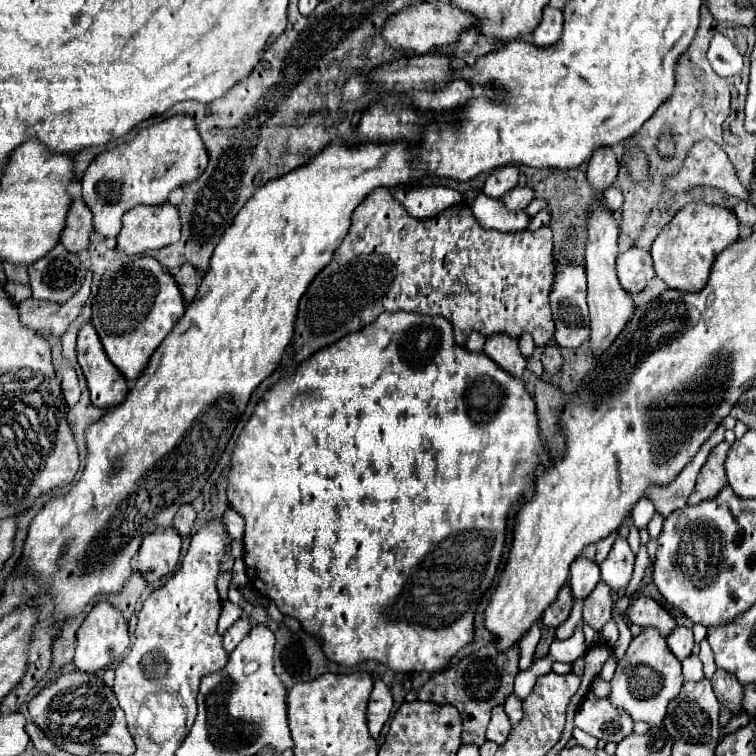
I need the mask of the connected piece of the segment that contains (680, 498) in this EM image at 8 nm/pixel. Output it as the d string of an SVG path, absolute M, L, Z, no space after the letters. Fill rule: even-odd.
M718 425L716 431L706 439L706 443L702 443L702 447L698 449L698 453L692 457L692 461L678 473L678 477L666 485L650 485L650 489L646 491L646 499L652 501L656 506L656 510L668 517L670 513L678 511L680 507L686 505L688 495L694 491L696 485L696 477L700 467L704 465L708 453L712 451L712 447L716 447L718 443L722 443L724 439L724 425Z

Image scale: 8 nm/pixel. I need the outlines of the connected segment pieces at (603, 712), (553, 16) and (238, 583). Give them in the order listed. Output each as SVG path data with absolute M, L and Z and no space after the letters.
M588 693L584 701L578 707L574 725L582 729L584 733L602 739L602 741L612 741L618 743L626 739L632 733L634 723L630 721L628 713L622 713L620 709L614 709L610 701L596 697L594 693Z
M546 5L544 7L542 23L532 33L532 39L534 39L532 43L538 45L538 47L550 47L550 45L554 45L560 39L560 35L562 35L562 23L564 23L562 11Z
M240 557L240 559L234 561L232 587L238 589L238 587L244 587L244 585L248 585L248 575L246 575L246 565L244 565L244 561L242 561L242 557Z

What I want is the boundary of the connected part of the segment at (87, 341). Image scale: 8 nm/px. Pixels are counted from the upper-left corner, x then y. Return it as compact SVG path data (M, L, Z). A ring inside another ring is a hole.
M86 323L78 333L78 363L84 371L90 399L100 409L110 409L120 405L128 395L128 385L122 373L106 357L102 343L90 323Z

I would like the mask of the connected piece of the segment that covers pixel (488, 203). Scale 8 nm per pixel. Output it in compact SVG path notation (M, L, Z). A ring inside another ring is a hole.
M484 193L470 201L468 207L484 229L496 229L500 233L516 233L520 231L520 225L528 225L530 221L524 211L506 211L500 199L486 197Z

